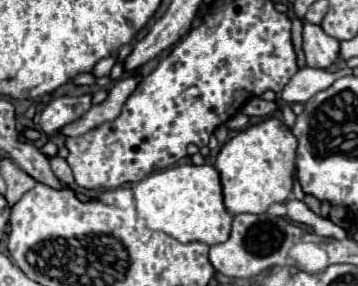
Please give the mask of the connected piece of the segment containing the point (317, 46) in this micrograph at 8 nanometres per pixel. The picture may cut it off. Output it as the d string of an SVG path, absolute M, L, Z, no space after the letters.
M303 23L303 51L309 67L325 69L331 67L339 57L339 41L325 35L319 25Z

